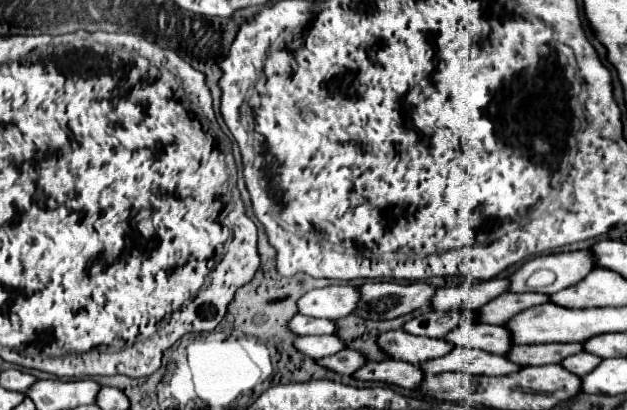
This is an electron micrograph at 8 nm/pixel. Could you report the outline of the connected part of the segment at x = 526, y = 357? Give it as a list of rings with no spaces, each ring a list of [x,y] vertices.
[[[539,343],[539,345],[519,345],[515,351],[509,351],[511,359],[521,367],[527,365],[549,365],[561,363],[565,357],[581,353],[583,343]]]

